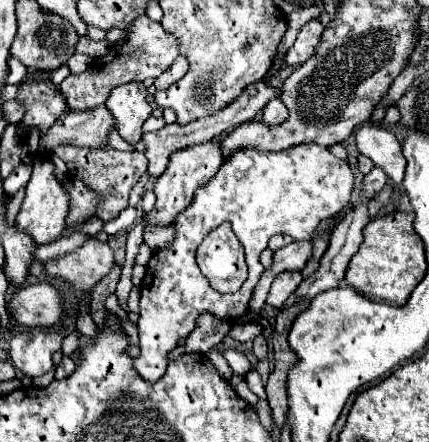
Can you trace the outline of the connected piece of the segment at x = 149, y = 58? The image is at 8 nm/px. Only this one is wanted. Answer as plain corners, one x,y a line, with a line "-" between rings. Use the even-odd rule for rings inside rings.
137,16
133,24
127,28
125,42
113,46
109,54
105,54
101,60
93,60
91,68
87,68
83,74
69,76
61,82
59,90
67,98
67,104
71,110
91,110
109,98
109,92
121,84
127,82
143,82
145,78
157,78
163,74
173,60
179,56
179,42
163,30
159,22
153,22
149,16

